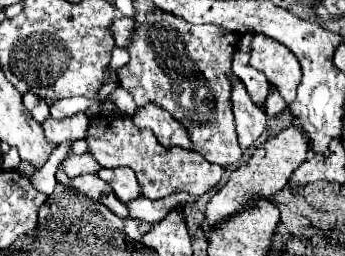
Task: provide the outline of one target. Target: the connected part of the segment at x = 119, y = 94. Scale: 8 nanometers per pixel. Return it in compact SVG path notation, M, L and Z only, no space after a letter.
M117 87L112 93L110 93L108 99L117 104L121 114L129 117L131 117L131 114L134 114L135 110L138 108L131 94L121 87Z

